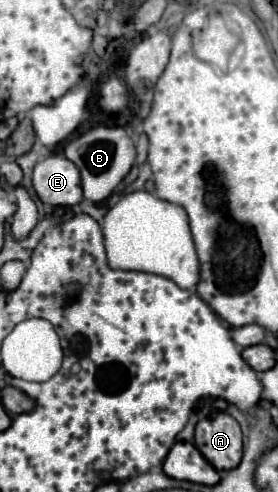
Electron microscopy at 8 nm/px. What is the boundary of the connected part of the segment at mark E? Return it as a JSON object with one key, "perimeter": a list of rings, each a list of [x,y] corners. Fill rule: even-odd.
{"perimeter":[[[52,153],[34,167],[34,189],[44,203],[72,207],[84,201],[78,167],[62,153]]]}

